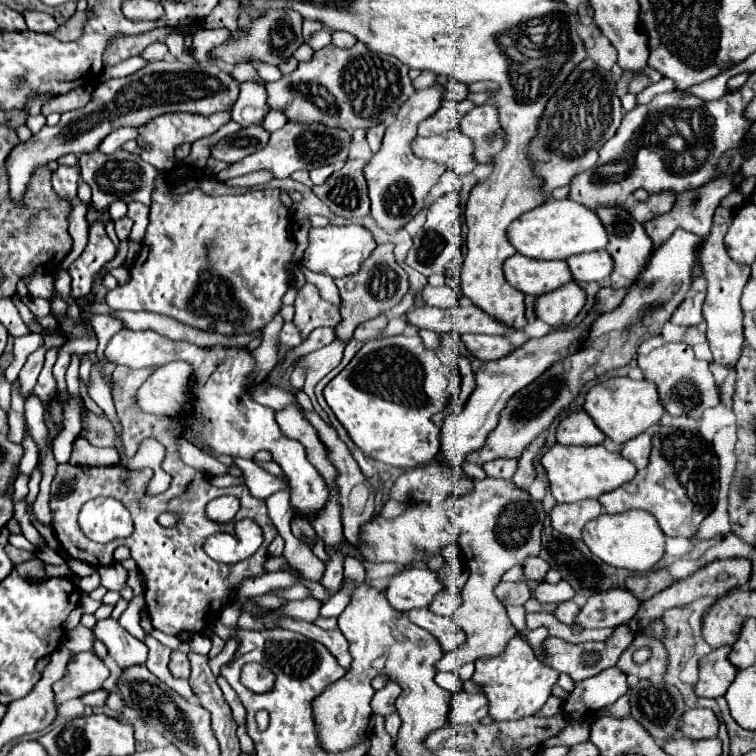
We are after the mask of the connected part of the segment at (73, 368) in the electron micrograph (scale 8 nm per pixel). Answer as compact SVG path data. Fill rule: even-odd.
M72 357L72 365L68 367L66 381L68 381L68 391L72 393L72 397L74 397L74 399L78 399L78 401L82 403L82 393L80 393L80 379L78 379L78 357Z

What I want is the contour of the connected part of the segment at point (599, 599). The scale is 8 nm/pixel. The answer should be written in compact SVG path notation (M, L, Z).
M608 589L592 595L576 617L580 629L626 625L638 611L640 601L626 589Z

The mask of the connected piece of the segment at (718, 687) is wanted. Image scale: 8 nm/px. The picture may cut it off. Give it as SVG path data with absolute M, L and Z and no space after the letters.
M720 647L700 661L700 681L696 685L698 697L718 699L728 691L738 673L738 669L730 665L728 653L730 647Z

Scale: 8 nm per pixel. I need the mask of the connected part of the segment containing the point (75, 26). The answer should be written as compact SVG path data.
M90 11L86 13L74 13L70 21L66 21L64 25L60 25L52 35L58 37L60 41L74 41L82 35L82 27L84 23L90 19Z

